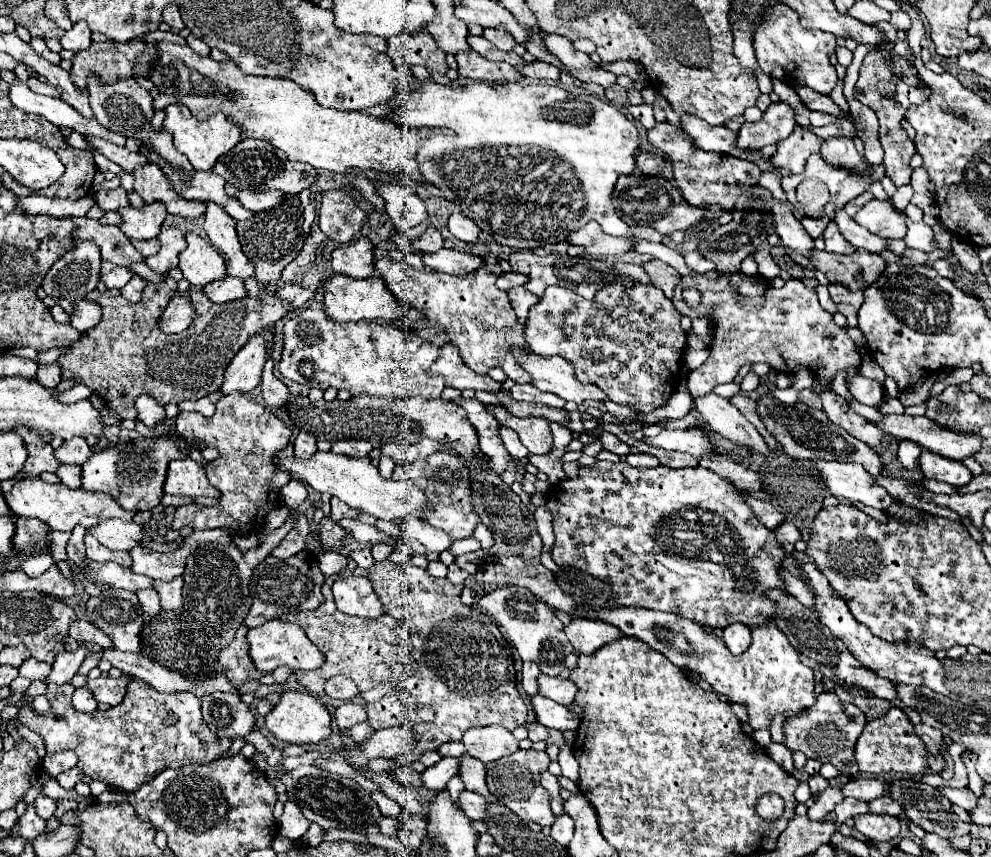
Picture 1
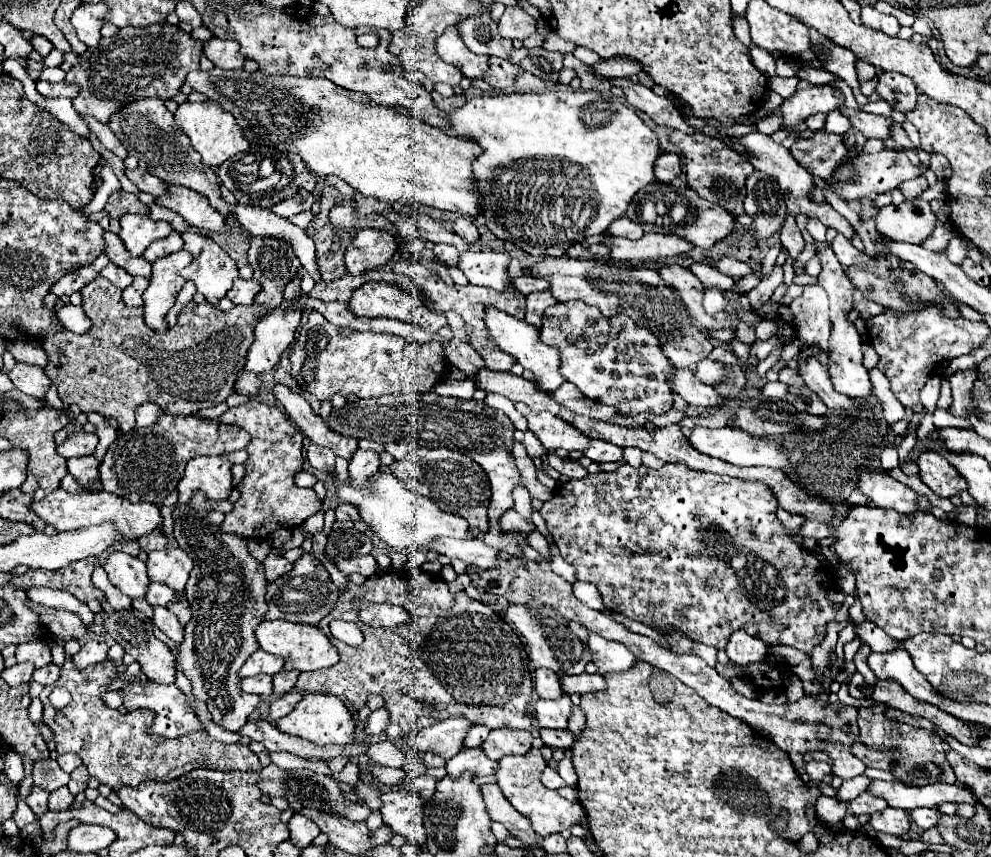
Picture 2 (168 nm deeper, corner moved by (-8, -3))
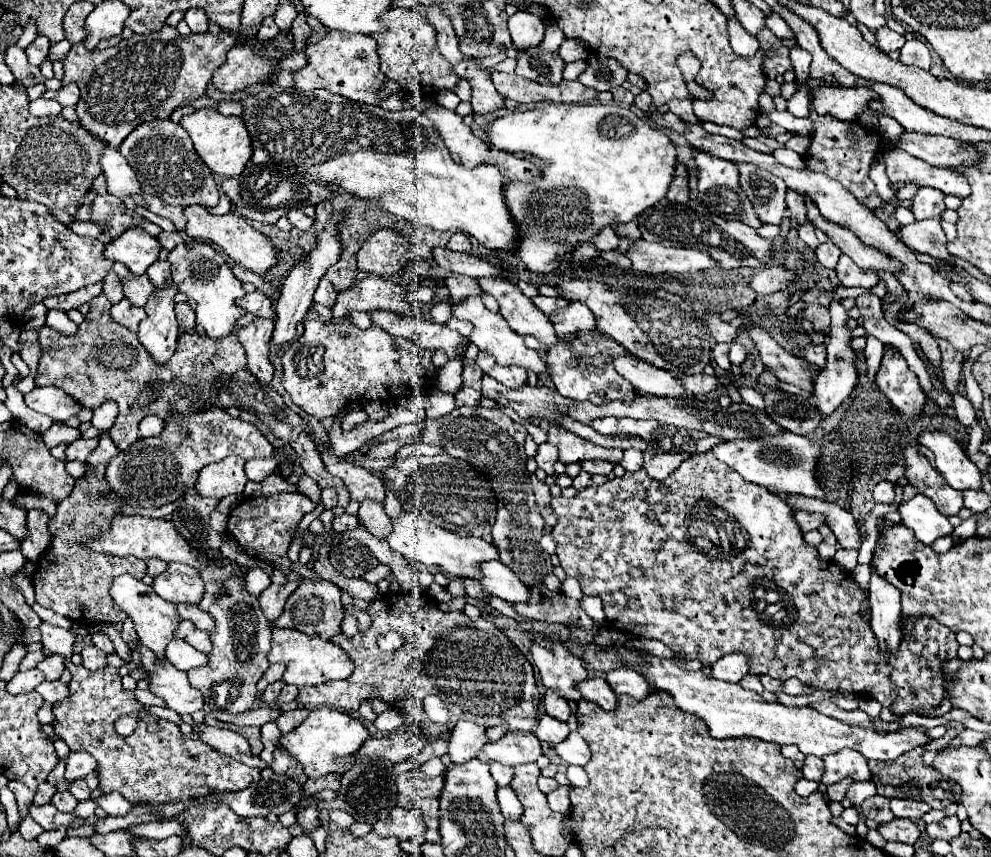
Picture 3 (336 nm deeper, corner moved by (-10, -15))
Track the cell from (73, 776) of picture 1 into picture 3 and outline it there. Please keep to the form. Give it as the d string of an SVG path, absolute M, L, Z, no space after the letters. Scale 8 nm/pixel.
M76 779L76 781L72 781L70 787L68 787L68 791L70 791L78 801L84 801L84 799L90 797L90 789L88 789L88 785L86 785L84 779Z

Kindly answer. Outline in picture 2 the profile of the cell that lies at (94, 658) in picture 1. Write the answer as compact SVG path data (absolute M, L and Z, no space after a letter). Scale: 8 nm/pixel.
M130 609L130 611L114 611L112 615L106 617L106 623L104 623L106 631L112 635L112 639L122 645L122 649L126 653L130 653L142 667L142 673L154 681L154 683L164 683L164 685L170 685L176 681L176 663L174 663L174 655L170 651L170 647L162 641L158 641L152 633L152 623L150 619L142 613L142 611L136 611L136 609Z

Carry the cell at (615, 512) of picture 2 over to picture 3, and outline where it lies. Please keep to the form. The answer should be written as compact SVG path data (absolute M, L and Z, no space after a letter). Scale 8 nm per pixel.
M710 451L708 453L694 453L664 481L654 481L646 475L644 469L640 469L634 473L624 473L622 477L616 477L600 487L590 485L590 487L578 491L576 497L572 497L572 499L566 499L566 497L552 499L550 505L558 517L558 523L552 527L550 537L556 541L556 555L560 557L562 569L566 571L568 577L576 577L580 581L584 595L596 595L604 601L606 619L622 631L628 631L636 637L662 641L674 653L680 653L684 659L698 659L704 665L714 665L726 653L740 651L752 659L750 671L756 675L766 673L766 675L782 679L782 681L796 677L804 683L814 685L816 689L828 689L828 691L840 689L846 693L862 693L866 697L878 699L884 707L892 709L896 715L904 715L904 713L916 711L916 709L932 709L932 707L940 705L940 701L944 699L940 663L944 659L956 657L956 651L958 651L956 635L932 617L908 619L906 621L906 635L902 637L902 643L900 643L900 653L896 657L880 653L878 641L876 641L870 625L860 615L860 609L864 605L864 593L860 591L852 573L850 571L846 573L838 565L834 565L830 561L822 561L818 557L818 551L802 539L802 531L796 525L788 503L784 503L778 495L772 495L768 489L748 483L746 479L736 475L736 471L732 471L726 463L718 461Z

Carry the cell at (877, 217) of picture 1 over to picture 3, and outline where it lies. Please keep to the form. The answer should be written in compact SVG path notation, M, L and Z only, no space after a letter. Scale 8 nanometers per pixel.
M924 219L924 221L914 221L910 225L902 225L898 229L898 237L908 249L916 253L926 253L930 257L944 261L950 257L946 249L946 235L938 219Z

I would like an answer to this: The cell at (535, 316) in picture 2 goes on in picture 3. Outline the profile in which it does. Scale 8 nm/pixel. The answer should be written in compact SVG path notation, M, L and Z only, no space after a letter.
M568 303L566 307L560 307L560 311L554 311L548 319L554 323L554 331L562 339L582 329L594 329L594 315L582 303Z

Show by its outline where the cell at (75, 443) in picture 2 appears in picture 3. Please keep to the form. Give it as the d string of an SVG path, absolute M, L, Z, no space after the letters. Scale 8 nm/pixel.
M76 439L66 447L66 461L88 461L88 455L98 447L98 439Z

